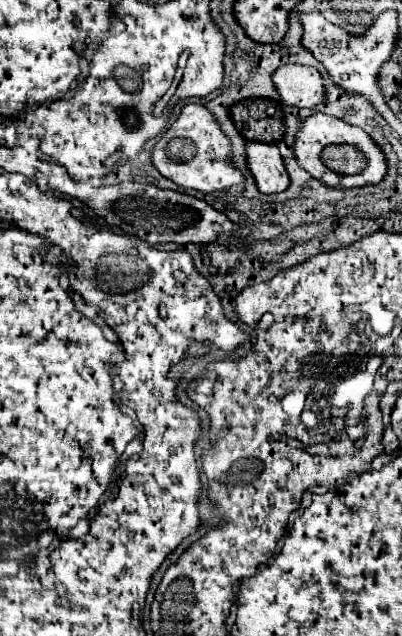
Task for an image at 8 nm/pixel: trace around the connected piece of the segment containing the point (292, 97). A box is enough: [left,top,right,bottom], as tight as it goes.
[273,64,325,108]

